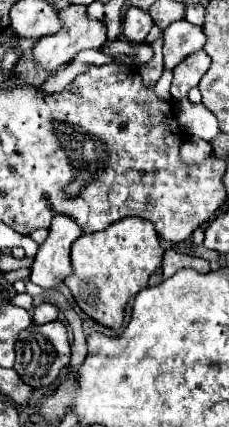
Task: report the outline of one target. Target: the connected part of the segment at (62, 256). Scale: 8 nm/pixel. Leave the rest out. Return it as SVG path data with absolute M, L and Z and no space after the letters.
M55 215L49 227L49 237L39 247L31 265L31 281L43 289L51 289L71 275L69 249L81 235L83 229L69 215Z

